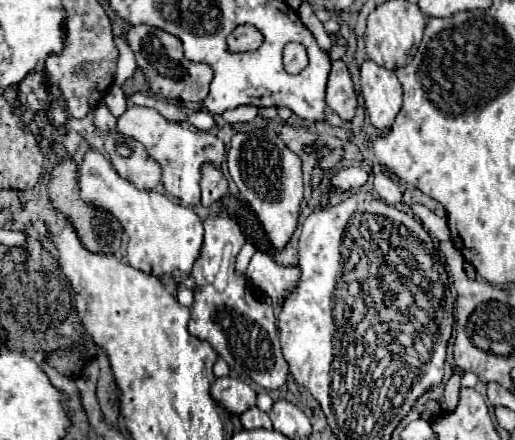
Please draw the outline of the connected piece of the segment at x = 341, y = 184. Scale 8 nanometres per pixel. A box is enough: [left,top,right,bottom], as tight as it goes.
[328,167,368,193]

